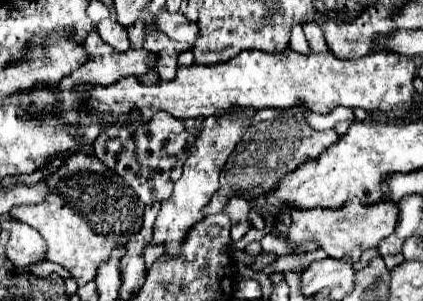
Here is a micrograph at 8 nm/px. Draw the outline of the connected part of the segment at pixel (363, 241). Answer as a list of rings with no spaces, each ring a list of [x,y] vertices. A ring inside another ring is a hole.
[[[353,199],[349,205],[335,207],[335,209],[307,209],[307,211],[293,211],[293,223],[289,227],[277,225],[277,229],[283,233],[285,241],[295,247],[303,245],[307,241],[317,241],[321,249],[333,257],[333,259],[351,259],[351,263],[357,263],[361,259],[361,253],[377,247],[377,243],[385,237],[389,237],[395,231],[397,225],[399,207],[397,203],[375,203],[375,205],[361,205],[357,199]]]

